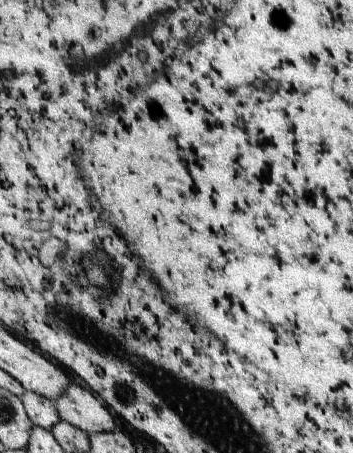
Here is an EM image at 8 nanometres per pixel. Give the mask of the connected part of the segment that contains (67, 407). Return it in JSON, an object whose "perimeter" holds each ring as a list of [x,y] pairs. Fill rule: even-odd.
{"perimeter":[[[73,380],[66,387],[65,393],[61,397],[53,400],[53,402],[60,421],[66,421],[68,424],[75,426],[87,434],[115,431],[120,426],[117,418],[103,402],[78,381]]]}

